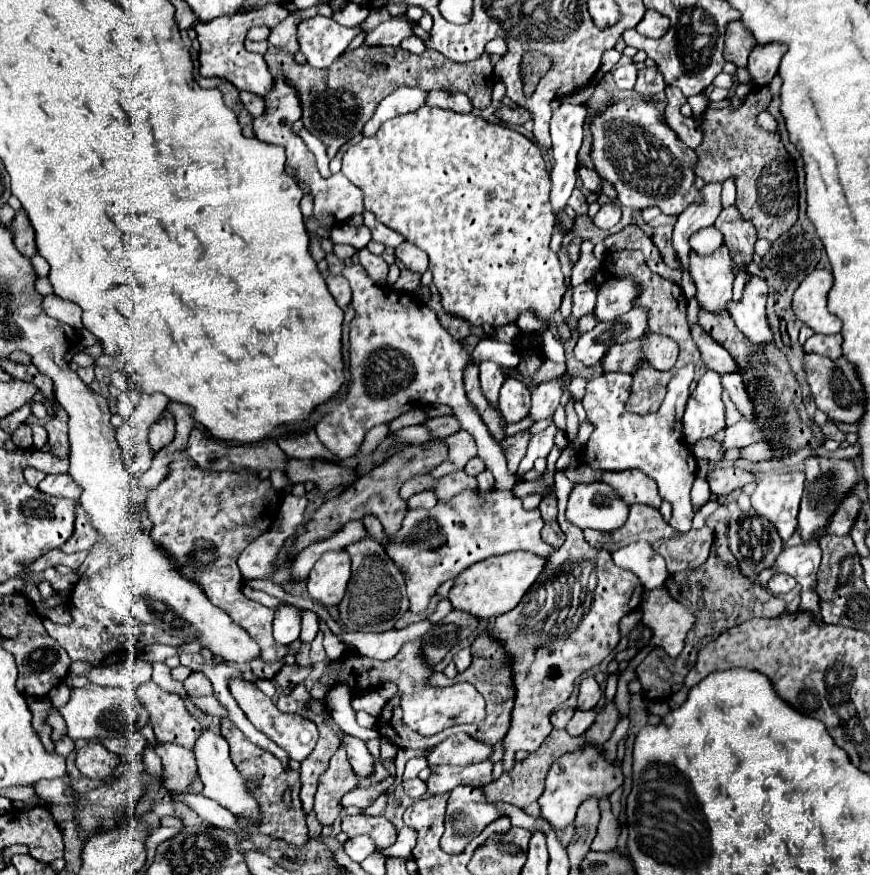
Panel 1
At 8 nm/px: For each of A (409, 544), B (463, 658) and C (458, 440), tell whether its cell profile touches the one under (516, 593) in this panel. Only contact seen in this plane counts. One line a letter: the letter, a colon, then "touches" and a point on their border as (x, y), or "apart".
A: touches (503, 554)
B: apart
C: apart

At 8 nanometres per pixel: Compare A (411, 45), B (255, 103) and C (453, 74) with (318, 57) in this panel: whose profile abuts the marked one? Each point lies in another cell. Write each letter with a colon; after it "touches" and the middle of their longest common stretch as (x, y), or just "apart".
A: apart
B: apart
C: touches (327, 66)

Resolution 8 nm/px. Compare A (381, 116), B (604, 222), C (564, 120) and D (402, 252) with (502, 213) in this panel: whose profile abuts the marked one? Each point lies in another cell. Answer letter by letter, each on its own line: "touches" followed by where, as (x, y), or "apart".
A: touches (392, 118)
B: apart
C: touches (549, 198)
D: touches (421, 249)

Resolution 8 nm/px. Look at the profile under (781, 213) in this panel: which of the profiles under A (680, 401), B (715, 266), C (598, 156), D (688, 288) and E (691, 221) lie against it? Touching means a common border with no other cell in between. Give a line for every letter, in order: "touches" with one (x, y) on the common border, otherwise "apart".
A: apart
B: apart
C: touches (696, 162)
D: apart
E: touches (713, 182)

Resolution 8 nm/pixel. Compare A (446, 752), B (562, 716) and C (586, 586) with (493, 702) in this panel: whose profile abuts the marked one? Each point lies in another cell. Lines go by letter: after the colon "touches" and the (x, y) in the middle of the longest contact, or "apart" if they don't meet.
A: touches (479, 740)
B: apart
C: touches (511, 677)

